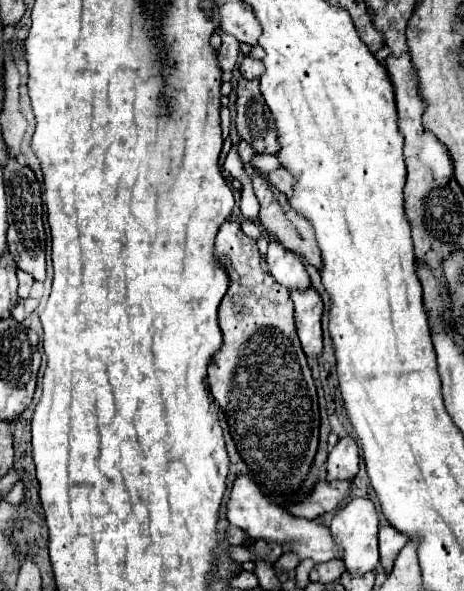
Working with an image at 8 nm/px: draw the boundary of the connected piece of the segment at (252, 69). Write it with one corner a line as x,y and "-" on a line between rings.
245,57
243,63
239,65
239,71
241,71
241,77
245,77
245,79
255,79
255,77
259,77
259,73
263,73
263,63
257,61
257,59

